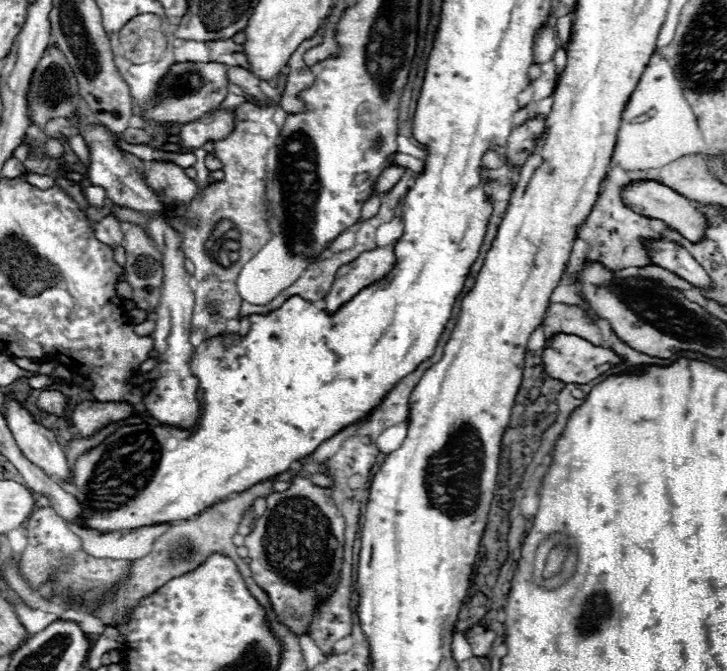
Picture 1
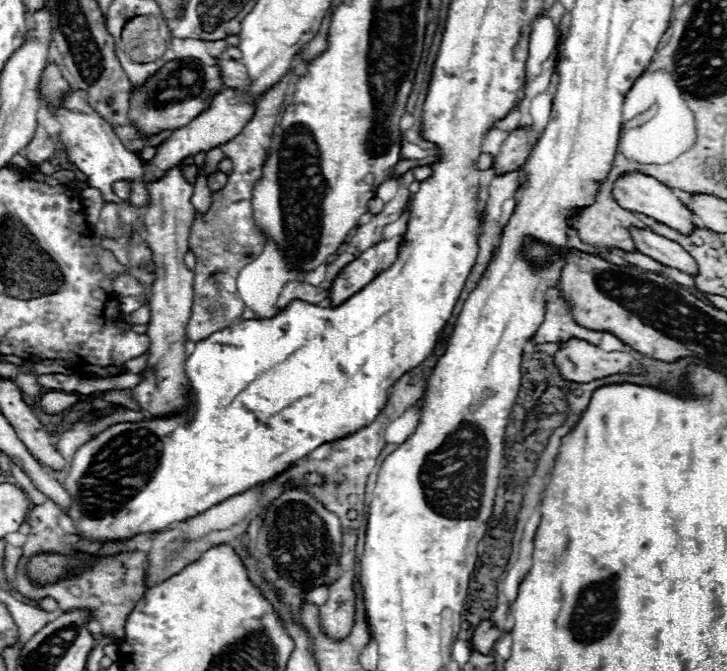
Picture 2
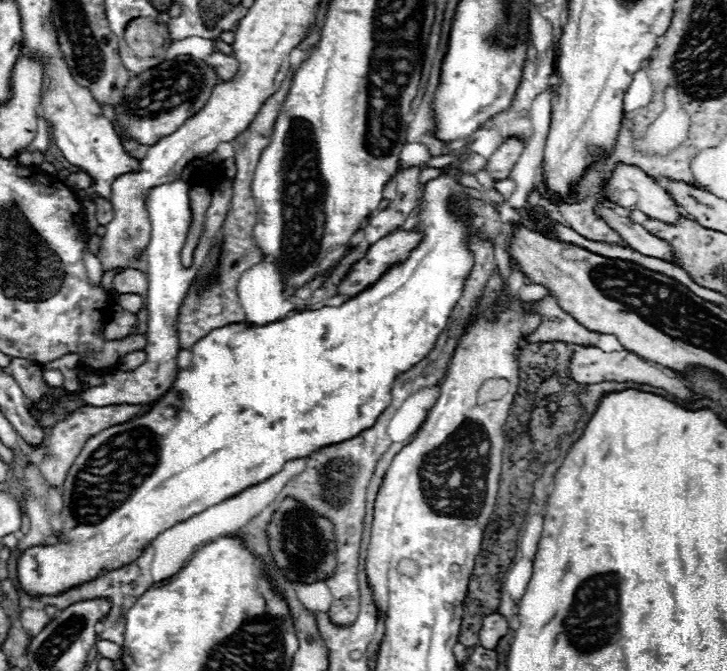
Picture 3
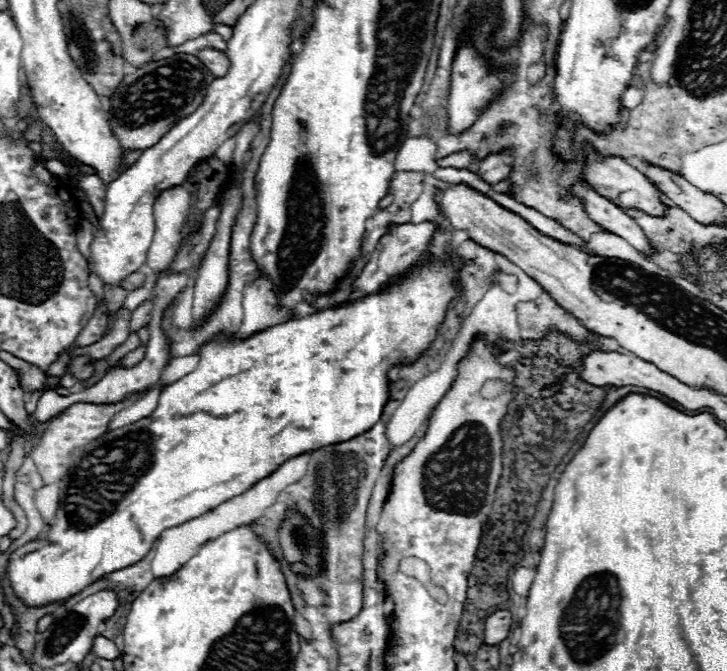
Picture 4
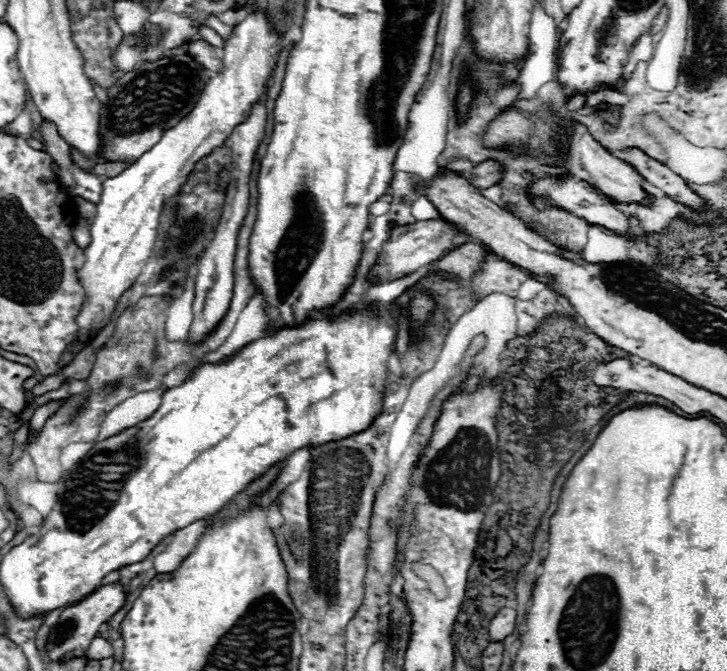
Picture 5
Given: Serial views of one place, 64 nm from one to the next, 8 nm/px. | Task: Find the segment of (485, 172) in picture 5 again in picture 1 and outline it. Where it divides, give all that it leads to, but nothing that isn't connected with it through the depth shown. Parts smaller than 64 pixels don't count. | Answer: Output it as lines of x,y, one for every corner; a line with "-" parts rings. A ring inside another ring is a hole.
536,116
532,120
526,120
522,126
514,128
504,148
508,162
524,164
526,158
534,152
534,146
544,130
546,130
546,116

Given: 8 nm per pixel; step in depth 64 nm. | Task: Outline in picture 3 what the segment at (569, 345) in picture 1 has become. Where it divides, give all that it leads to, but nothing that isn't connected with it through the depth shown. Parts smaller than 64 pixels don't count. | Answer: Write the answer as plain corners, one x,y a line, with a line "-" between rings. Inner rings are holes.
578,346
570,358
570,376
572,380
576,380
578,384
596,384
596,382
606,382
606,380
634,380
634,382
642,382
642,384
652,384
656,388
664,388
666,392
670,392
672,396
684,400
684,402
692,402
698,400
700,396
694,396
678,378
670,378
666,374
662,374
660,370
656,370
654,366
650,366
650,362
646,362
644,358
638,358
634,352
622,350
622,352
602,352
596,346

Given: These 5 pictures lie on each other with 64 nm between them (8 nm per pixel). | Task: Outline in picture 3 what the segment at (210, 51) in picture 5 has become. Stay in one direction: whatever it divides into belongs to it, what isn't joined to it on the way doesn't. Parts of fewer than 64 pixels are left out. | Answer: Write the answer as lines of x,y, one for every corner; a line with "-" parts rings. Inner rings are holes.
214,52
214,54
210,54
208,64
216,70
218,78
224,80
224,82
232,80
234,74
238,72
238,60
232,58
232,56
226,56
226,54
222,54
222,52

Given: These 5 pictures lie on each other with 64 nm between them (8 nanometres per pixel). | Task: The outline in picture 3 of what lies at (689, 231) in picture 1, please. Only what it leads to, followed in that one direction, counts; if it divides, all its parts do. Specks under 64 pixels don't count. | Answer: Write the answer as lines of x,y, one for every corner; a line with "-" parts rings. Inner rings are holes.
620,164
606,186
606,194
612,204
626,210
640,210
660,222
676,224
684,214
674,198
670,198
670,194
658,186
652,176
636,166

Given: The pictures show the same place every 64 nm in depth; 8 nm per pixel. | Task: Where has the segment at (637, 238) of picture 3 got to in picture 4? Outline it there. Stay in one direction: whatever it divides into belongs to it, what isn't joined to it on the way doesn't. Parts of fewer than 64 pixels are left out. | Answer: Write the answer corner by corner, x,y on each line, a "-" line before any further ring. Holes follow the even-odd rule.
580,184
572,186
572,192
584,200
588,216
590,216
594,222
602,224
608,232
624,238
630,246
634,246
636,250
642,250
644,254
650,254
650,250
654,250
652,244
650,244
650,240
648,240
646,234
642,232
642,228
640,228
630,216
626,216
620,206
608,202
608,200
606,200
604,196
600,196
596,190
584,188
584,186
580,186

